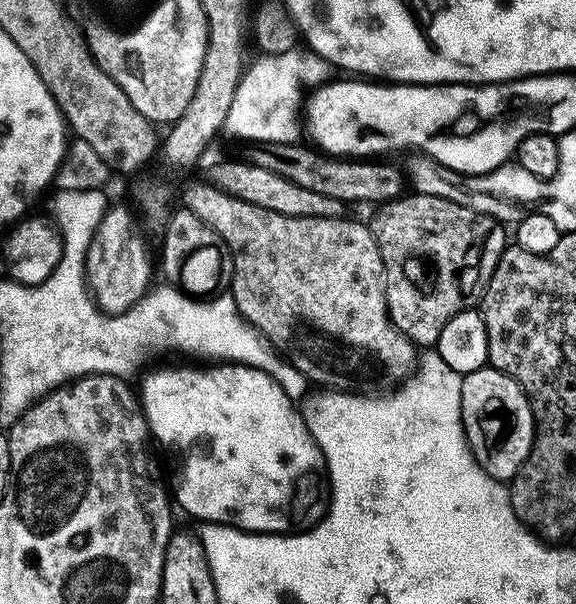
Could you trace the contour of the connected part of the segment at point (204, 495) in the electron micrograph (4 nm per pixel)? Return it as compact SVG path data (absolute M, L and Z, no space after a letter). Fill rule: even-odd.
M212 362L209 368L160 368L157 372L152 372L144 380L144 396L142 392L142 407L144 418L148 422L148 431L153 437L156 436L168 448L173 448L176 452L184 455L184 465L180 468L180 481L174 488L174 500L180 504L192 516L197 516L200 522L211 522L213 524L223 524L239 528L245 532L257 534L284 534L289 531L291 524L296 524L300 519L305 520L305 525L315 526L324 519L326 511L325 501L316 500L312 508L303 512L300 508L288 508L288 503L292 500L292 480L300 480L311 468L321 467L322 453L316 439L312 437L312 431L308 429L305 417L300 417L297 405L278 386L278 382L272 376L267 376L262 370L251 368L245 364L234 364L231 362Z

